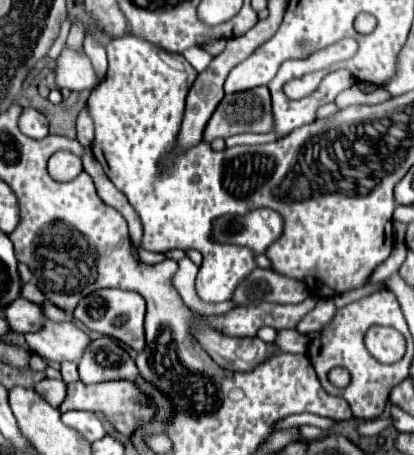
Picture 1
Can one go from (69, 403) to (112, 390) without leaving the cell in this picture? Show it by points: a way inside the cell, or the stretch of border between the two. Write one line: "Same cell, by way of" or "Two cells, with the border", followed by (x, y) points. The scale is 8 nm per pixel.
Same cell, by way of (90, 400)

